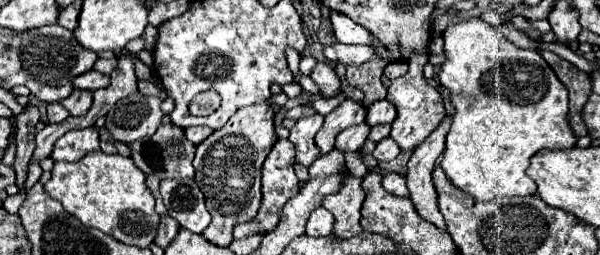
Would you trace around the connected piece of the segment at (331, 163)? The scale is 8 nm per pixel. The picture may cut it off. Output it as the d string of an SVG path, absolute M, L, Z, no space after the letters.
M332 150L332 152L320 156L320 158L308 168L308 174L310 174L308 180L318 178L318 176L330 176L330 174L334 174L334 172L340 172L340 170L344 168L344 164L346 164L344 152Z

